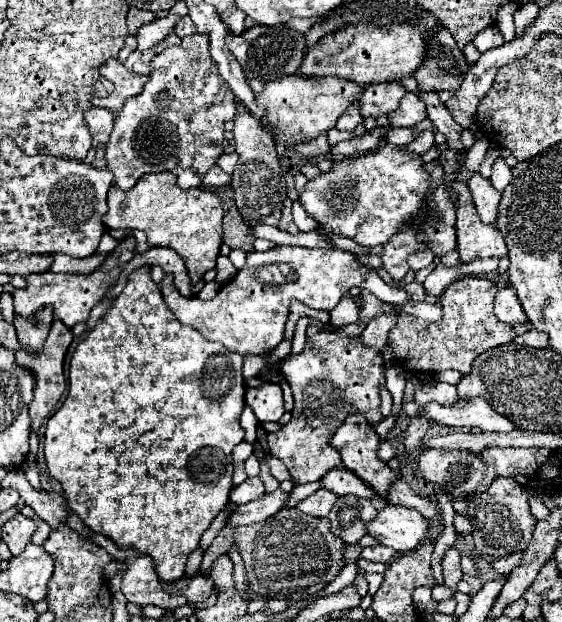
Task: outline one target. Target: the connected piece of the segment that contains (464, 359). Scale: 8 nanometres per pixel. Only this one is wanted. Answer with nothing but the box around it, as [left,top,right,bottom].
[388,276,514,378]

